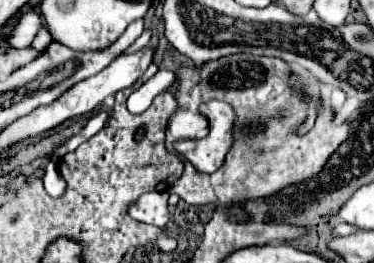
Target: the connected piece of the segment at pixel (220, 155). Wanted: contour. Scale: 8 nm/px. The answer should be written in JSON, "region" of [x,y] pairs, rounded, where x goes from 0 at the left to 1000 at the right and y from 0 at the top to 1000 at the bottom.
{"region":[[[556,384],[535,399],[535,430],[556,452],[561,498],[545,529],[471,536],[465,567],[497,597],[535,658],[572,658],[620,559],[626,430],[604,422],[599,384]]]}

